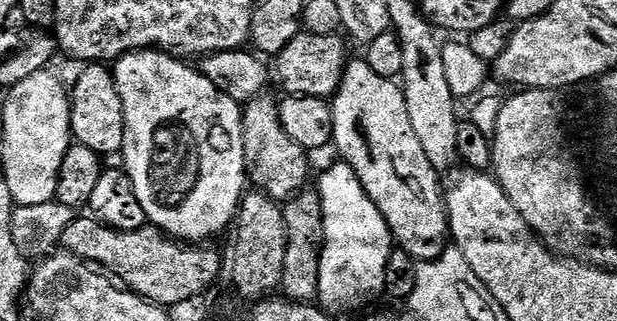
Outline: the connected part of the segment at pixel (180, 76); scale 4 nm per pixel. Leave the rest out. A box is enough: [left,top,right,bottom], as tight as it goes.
[112,50,247,244]

